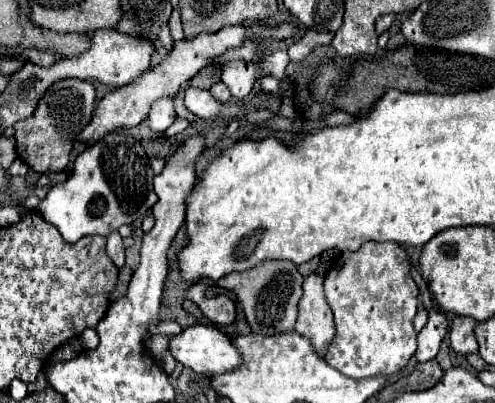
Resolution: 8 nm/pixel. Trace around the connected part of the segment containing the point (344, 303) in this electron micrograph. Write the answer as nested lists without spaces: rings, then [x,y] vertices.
[[[366,242],[356,252],[342,252],[324,278],[324,294],[334,312],[336,334],[324,360],[352,380],[374,374],[398,374],[416,352],[412,326],[418,310],[418,286],[410,276],[408,252],[396,242]]]

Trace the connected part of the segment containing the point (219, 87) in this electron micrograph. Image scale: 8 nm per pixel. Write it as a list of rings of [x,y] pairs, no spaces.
[[[216,82],[216,84],[212,84],[210,94],[212,94],[218,102],[222,102],[222,104],[226,104],[226,102],[232,100],[232,94],[230,94],[230,90],[228,90],[228,86],[226,86],[224,82]]]

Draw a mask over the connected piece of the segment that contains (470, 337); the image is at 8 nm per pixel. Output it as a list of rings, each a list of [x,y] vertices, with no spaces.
[[[456,316],[452,326],[450,326],[450,342],[454,352],[458,354],[470,354],[478,352],[478,342],[474,336],[474,326],[478,322],[468,316]]]

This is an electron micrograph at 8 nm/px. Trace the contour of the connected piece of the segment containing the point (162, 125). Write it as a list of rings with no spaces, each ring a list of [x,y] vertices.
[[[162,98],[162,100],[156,100],[150,108],[150,114],[148,114],[148,122],[150,122],[150,128],[158,134],[162,134],[176,118],[176,112],[174,112],[174,100],[172,98]]]

